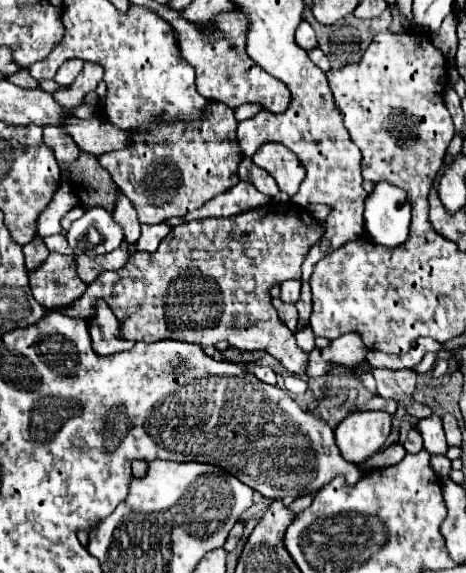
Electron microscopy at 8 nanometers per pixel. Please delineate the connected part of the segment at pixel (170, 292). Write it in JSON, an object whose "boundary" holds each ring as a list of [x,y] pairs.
{"boundary":[[[272,201],[264,207],[224,217],[224,219],[198,219],[188,221],[170,231],[170,237],[162,241],[162,245],[154,253],[134,253],[130,255],[128,263],[118,271],[106,271],[98,281],[92,281],[86,289],[86,297],[78,301],[78,305],[70,305],[70,309],[62,309],[62,313],[70,317],[84,317],[90,319],[94,315],[94,301],[102,297],[114,315],[120,319],[122,337],[132,341],[162,341],[162,339],[176,339],[196,345],[216,345],[218,341],[228,341],[232,347],[242,351],[256,351],[264,349],[266,353],[274,355],[288,371],[292,373],[306,373],[308,353],[304,353],[294,339],[294,333],[284,325],[278,317],[270,289],[274,285],[282,285],[288,279],[300,279],[302,271],[302,257],[306,249],[314,245],[322,237],[322,225],[316,221],[308,209],[288,203]]]}

